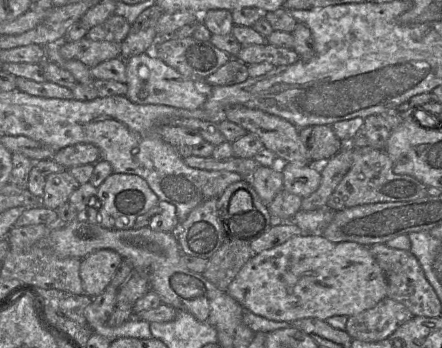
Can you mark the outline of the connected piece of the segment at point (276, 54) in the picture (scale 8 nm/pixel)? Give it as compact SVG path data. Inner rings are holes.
M269 43L261 45L242 46L236 58L246 65L268 62L274 67L290 65L299 59L299 55L292 48L283 48Z

